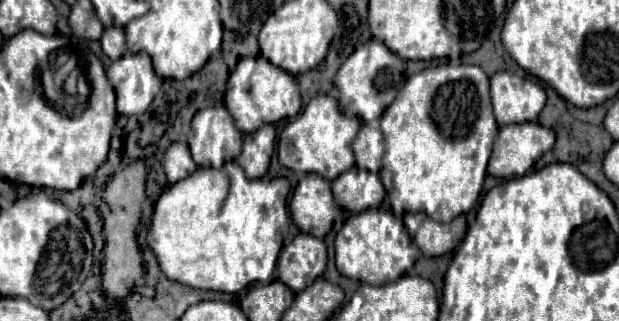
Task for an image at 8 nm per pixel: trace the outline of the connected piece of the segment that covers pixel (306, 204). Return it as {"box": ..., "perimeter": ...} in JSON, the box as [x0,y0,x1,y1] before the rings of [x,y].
{"box":[290,174,334,238],"perimeter":[[[308,174],[294,190],[290,214],[294,224],[316,238],[324,238],[332,228],[334,196],[330,182],[318,174]]]}

